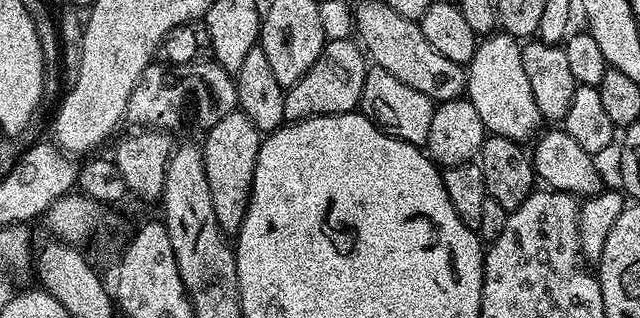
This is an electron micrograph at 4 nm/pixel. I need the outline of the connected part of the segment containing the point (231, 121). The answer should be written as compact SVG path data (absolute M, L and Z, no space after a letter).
M238 111L225 115L221 123L217 123L212 129L206 130L207 138L201 141L203 161L205 167L205 179L209 181L209 199L213 201L213 215L217 217L217 223L223 229L224 234L238 234L243 226L243 220L247 214L247 201L251 198L251 184L253 183L253 171L259 154L259 142L261 134L244 113Z

